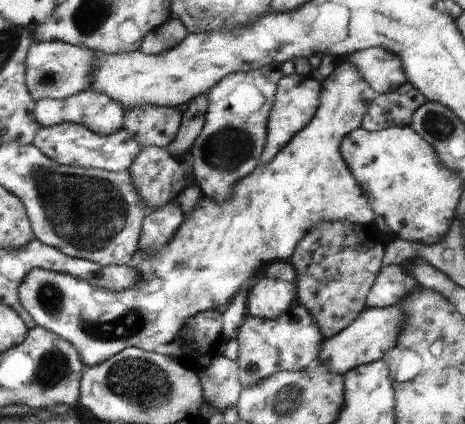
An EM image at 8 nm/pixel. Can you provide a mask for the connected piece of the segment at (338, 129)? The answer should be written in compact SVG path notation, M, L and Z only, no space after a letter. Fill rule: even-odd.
M338 60L333 72L320 83L323 84L321 106L319 116L315 116L315 124L302 128L303 132L299 131L299 136L291 139L291 144L283 147L271 163L261 162L249 176L239 180L233 194L225 202L202 195L193 212L185 214L185 222L163 252L144 253L138 250L130 264L142 274L135 288L110 293L107 289L97 288L90 281L68 274L40 268L29 272L17 288L17 294L19 302L36 326L50 329L75 345L87 367L105 363L110 356L117 355L127 347L157 352L161 346L173 343L181 334L181 329L195 315L219 310L219 306L227 304L235 292L239 292L245 280L260 272L263 262L289 261L296 251L295 246L319 224L348 222L369 226L373 223L377 215L370 207L366 189L346 164L341 146L350 132L362 126L362 120L378 94L367 84L359 70L346 61Z

